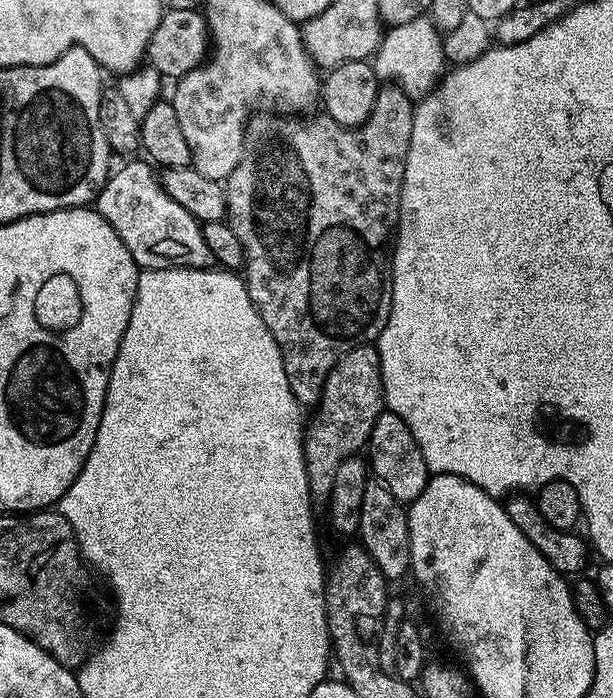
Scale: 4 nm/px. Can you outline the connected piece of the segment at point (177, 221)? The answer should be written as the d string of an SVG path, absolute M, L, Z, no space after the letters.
M129 159L109 175L108 181L96 193L96 211L110 222L114 234L122 238L126 250L130 250L141 269L213 267L214 257L210 246L206 246L201 221L166 194L157 176L157 169L147 159Z

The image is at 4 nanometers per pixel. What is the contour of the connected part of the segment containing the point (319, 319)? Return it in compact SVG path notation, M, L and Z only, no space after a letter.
M398 86L391 87L381 87L370 118L366 118L366 122L358 128L343 128L338 122L334 122L334 118L326 114L309 115L307 118L301 118L296 114L288 114L288 117L253 115L246 129L244 157L226 181L226 202L228 203L226 220L231 224L234 234L238 234L238 242L242 242L244 251L242 279L248 285L248 293L262 322L266 322L272 337L280 343L282 362L286 366L286 382L290 382L290 390L301 406L319 404L320 392L324 388L332 367L357 344L375 341L384 329L384 323L387 322L390 314L392 305L390 245L393 243L400 219L400 191L404 181L406 158L410 150L414 111L413 100Z

